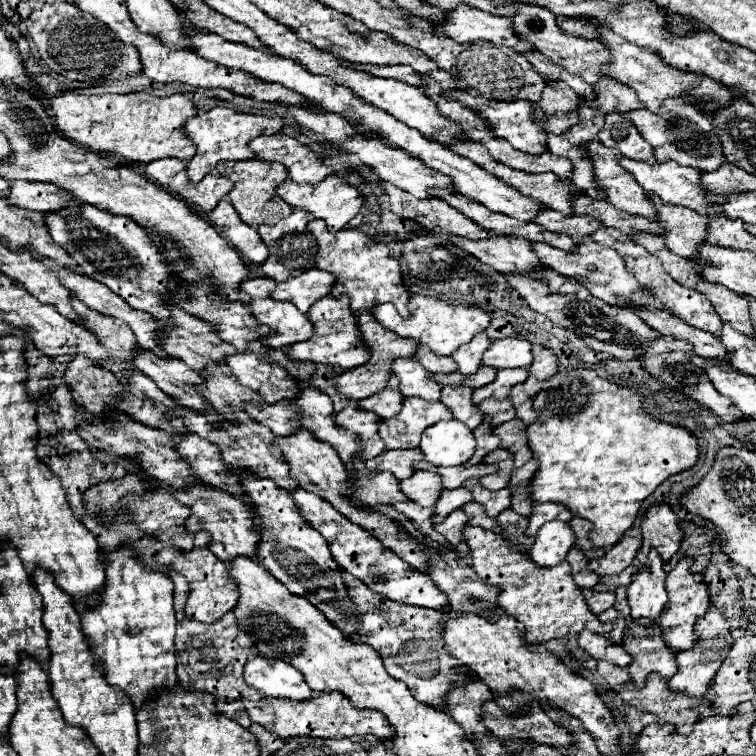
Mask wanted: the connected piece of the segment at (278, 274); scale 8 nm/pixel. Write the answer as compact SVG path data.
M296 210L290 216L286 216L284 220L280 220L278 224L274 224L274 226L268 226L268 224L258 226L258 232L260 232L262 240L270 250L268 260L262 264L262 270L268 278L272 278L276 282L286 282L288 278L294 278L294 276L298 276L306 270L316 268L318 242L314 238L314 234L310 234L306 230L308 222L310 222L310 214L306 210Z

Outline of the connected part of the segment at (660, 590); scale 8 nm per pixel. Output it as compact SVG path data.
M652 550L650 562L652 566L642 568L636 574L636 578L632 578L632 584L628 586L628 604L634 620L638 618L656 620L668 602L668 594L664 588L666 572L660 554Z

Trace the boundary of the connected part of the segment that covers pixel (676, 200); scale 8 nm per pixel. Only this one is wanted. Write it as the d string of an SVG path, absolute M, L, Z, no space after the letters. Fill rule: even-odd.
M620 158L620 164L636 178L636 182L646 190L646 192L652 192L656 194L662 202L668 202L668 204L680 204L680 206L686 206L702 216L706 214L712 214L710 212L710 204L718 204L722 206L724 204L724 196L722 194L712 194L708 192L702 182L700 182L700 170L698 168L686 168L686 166L680 166L676 162L664 162L664 164L646 164L646 162L636 162L636 160L630 160L630 158Z

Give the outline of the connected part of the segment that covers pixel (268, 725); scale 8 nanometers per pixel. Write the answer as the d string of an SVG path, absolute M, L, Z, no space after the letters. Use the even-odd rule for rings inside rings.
M316 694L308 702L288 702L286 698L274 698L262 704L262 708L250 712L252 720L262 724L266 730L278 734L280 738L314 736L314 738L350 738L350 736L376 736L378 740L392 740L396 732L388 726L388 720L378 710L358 710L352 708L348 698L342 694Z

